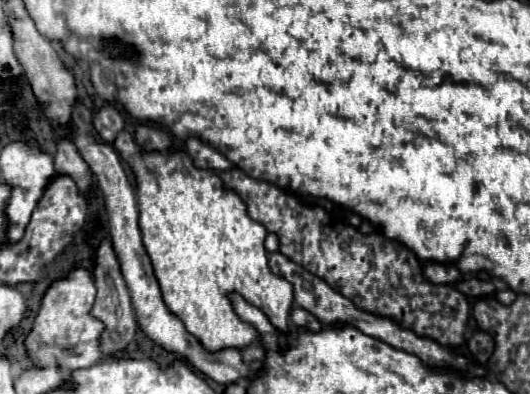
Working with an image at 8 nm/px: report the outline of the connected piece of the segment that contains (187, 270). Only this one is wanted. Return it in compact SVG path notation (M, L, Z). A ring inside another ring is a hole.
M121 130L117 134L113 146L119 156L133 166L133 172L137 176L139 228L143 234L143 244L151 258L155 278L161 286L163 302L167 304L171 314L177 314L177 318L185 322L185 330L189 330L189 334L193 334L205 346L205 350L213 352L225 350L225 346L243 350L255 340L259 340L261 336L257 328L249 322L243 322L237 316L233 302L229 300L229 296L237 292L249 304L257 306L269 318L277 332L287 334L289 316L293 308L293 284L271 272L267 250L263 246L267 230L265 226L261 226L261 222L247 216L243 200L235 192L225 190L223 182L213 170L195 168L189 154L183 150L141 154L137 144L133 142L133 136L127 130Z

